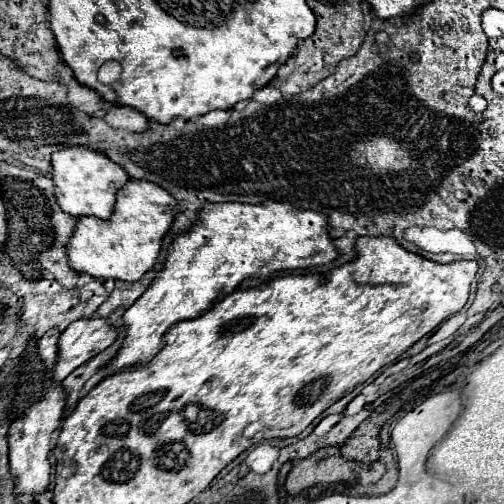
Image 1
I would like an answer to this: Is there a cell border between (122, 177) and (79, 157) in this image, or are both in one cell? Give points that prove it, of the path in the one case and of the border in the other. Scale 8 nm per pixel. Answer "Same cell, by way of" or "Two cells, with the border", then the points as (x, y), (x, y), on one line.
Same cell, by way of (99, 175)

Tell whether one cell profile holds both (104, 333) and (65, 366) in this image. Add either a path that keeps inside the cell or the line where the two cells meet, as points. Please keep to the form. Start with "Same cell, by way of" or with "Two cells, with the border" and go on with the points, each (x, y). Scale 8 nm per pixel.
Same cell, by way of (91, 339), (84, 356)

